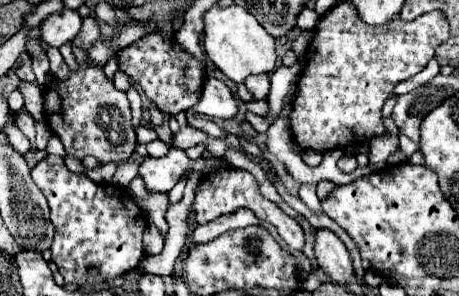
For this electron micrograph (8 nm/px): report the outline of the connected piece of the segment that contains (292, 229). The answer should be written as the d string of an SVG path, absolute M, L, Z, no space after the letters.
M225 167L221 171L215 171L215 173L207 173L203 175L197 191L195 191L195 201L193 201L193 221L197 225L205 225L213 219L217 219L219 215L225 215L225 213L233 213L235 209L251 209L261 221L267 221L271 223L277 233L287 241L287 245L291 245L293 249L303 249L303 243L305 243L305 237L303 237L303 229L301 225L287 213L283 213L275 203L271 203L269 199L265 199L259 191L259 183L257 179L243 171L243 169L231 169L231 167Z

